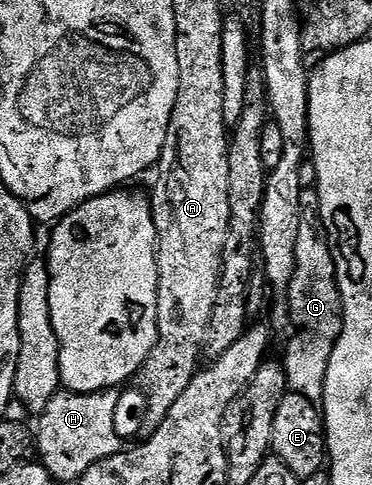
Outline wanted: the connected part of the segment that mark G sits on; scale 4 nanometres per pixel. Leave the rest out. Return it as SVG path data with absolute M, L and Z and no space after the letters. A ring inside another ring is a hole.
M318 227L315 228L303 228L297 238L295 275L285 297L294 334L287 346L283 365L288 391L303 395L312 403L320 405L323 401L329 360L343 332L343 299L340 297L335 259L332 257L327 235Z

